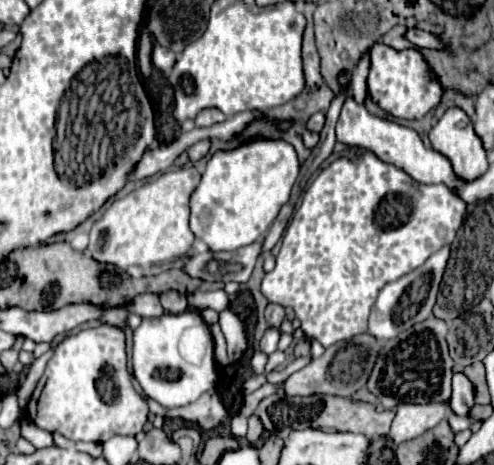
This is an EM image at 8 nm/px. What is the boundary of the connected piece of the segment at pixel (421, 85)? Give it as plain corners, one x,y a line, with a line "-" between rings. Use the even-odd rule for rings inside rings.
378,42
372,52
370,52
370,74
368,74
368,92
372,96
372,100
384,108
388,114
392,114
394,118
424,118
426,112
430,112
432,108
436,108
442,100
442,88
440,88
440,82
432,76
426,60
422,58
422,54
418,50
402,50
402,52
396,52
394,48

